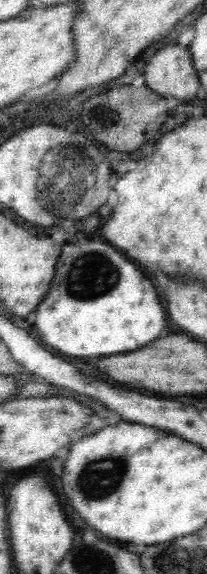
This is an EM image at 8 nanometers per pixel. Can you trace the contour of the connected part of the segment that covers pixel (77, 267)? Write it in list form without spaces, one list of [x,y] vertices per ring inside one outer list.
[[[86,238],[67,242],[61,248],[55,270],[56,278],[52,280],[48,294],[34,310],[36,334],[40,334],[40,338],[50,348],[74,358],[84,358],[84,356],[102,358],[110,354],[138,350],[162,334],[166,326],[166,316],[156,288],[152,286],[150,280],[144,278],[144,274],[134,264],[126,260],[126,256],[118,254],[114,248],[106,246],[104,242],[88,242]]]

